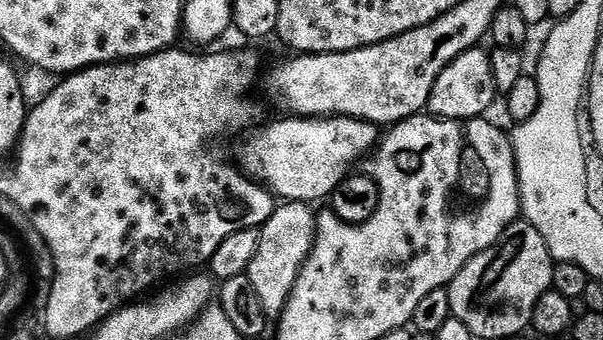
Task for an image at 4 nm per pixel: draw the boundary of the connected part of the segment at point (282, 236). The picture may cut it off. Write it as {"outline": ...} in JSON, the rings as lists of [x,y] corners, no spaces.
{"outline":[[[304,201],[279,204],[260,230],[260,248],[246,268],[245,276],[249,277],[252,287],[256,287],[256,295],[260,295],[260,307],[268,319],[277,318],[281,313],[286,297],[292,291],[314,246],[316,213],[310,209],[313,208]]]}

